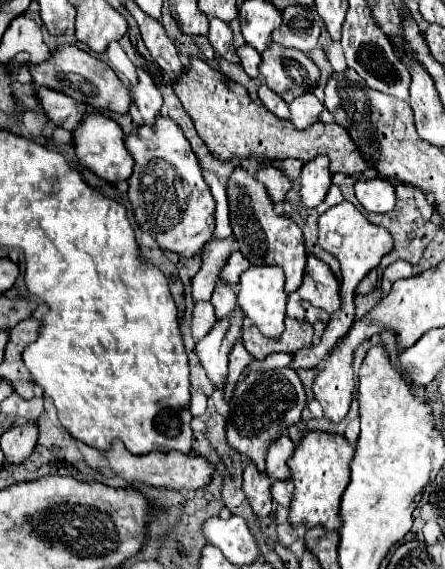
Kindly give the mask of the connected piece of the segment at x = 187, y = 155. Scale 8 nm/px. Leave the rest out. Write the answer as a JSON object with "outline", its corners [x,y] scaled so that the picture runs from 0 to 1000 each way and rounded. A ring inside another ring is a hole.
{"outline":[[[310,123],[310,137],[315,144],[297,155],[297,172],[328,221],[315,221],[283,243],[283,260],[301,278],[301,302],[288,313],[288,348],[319,408],[333,408],[364,439],[431,453],[445,450],[458,429],[476,418],[485,401],[485,355],[449,306],[440,271],[431,267],[427,250],[418,246],[404,221],[378,204],[355,204],[364,190],[364,165],[346,141],[324,123]],[[346,214],[351,225],[333,225],[346,221]]]}

